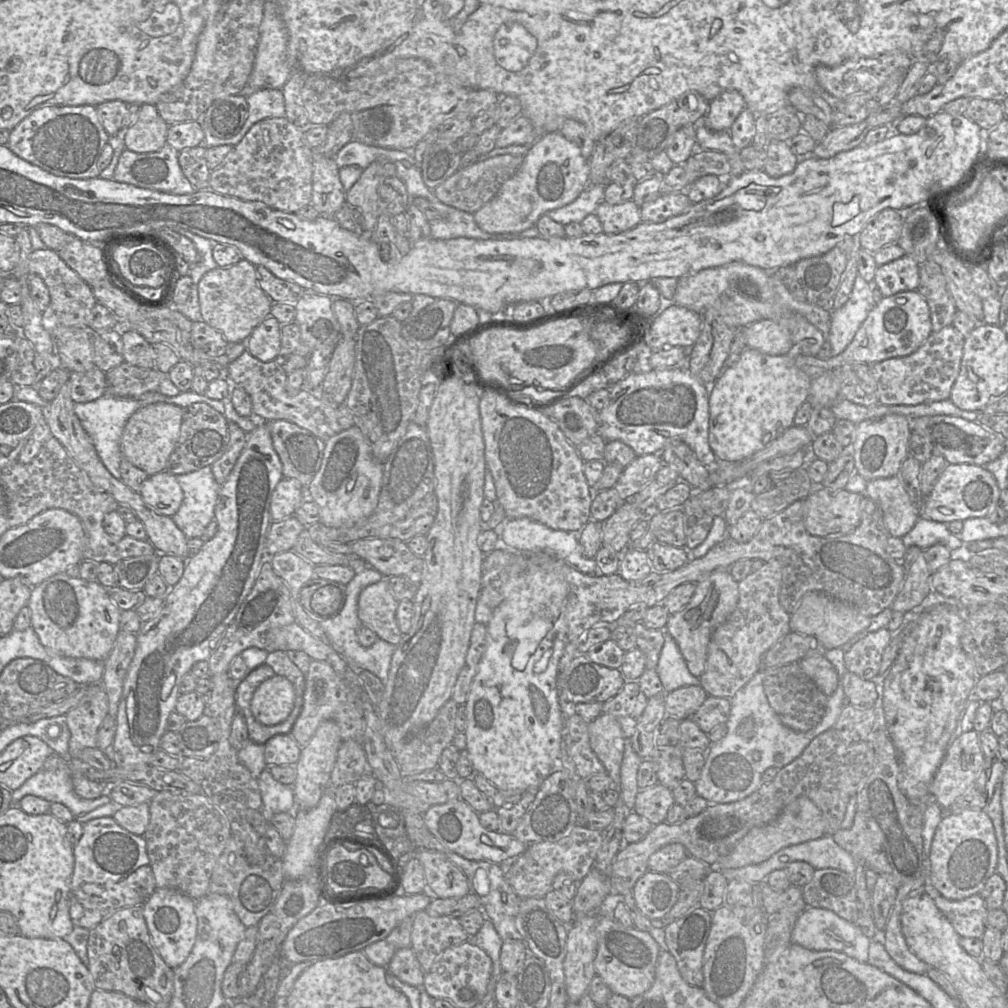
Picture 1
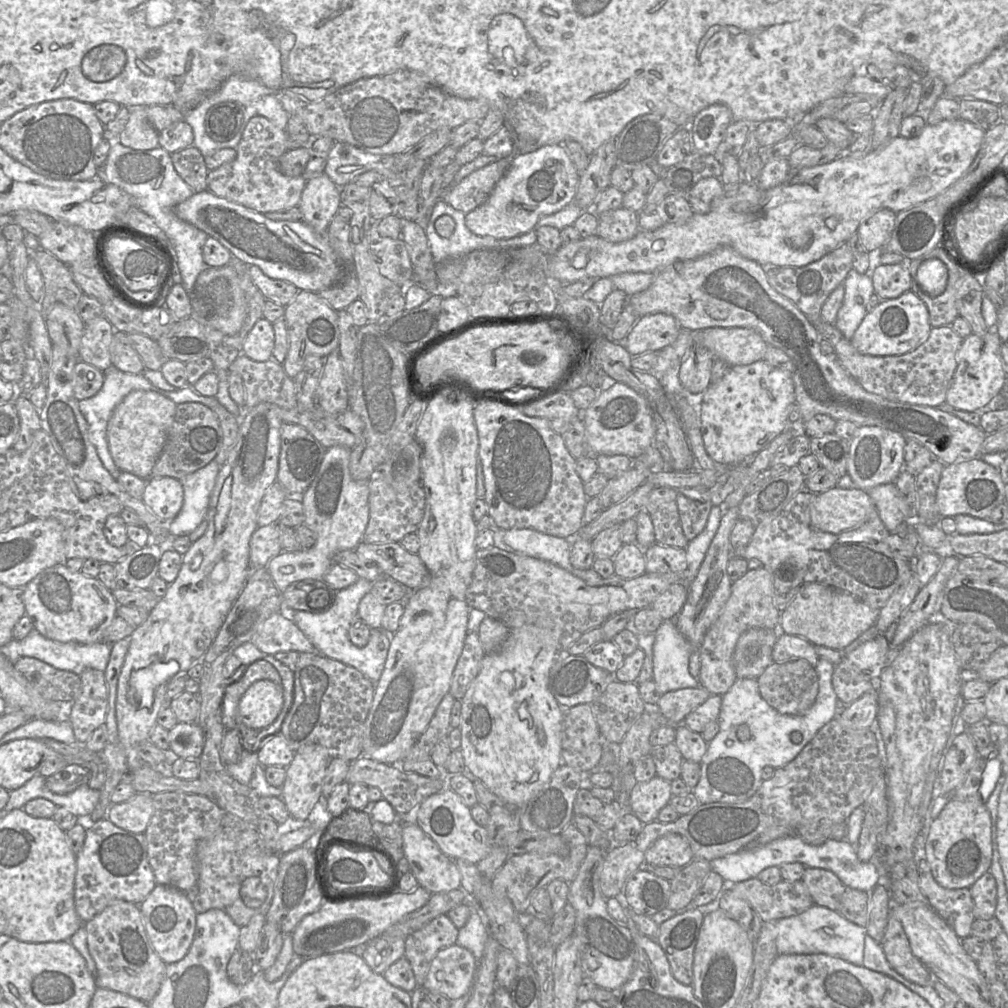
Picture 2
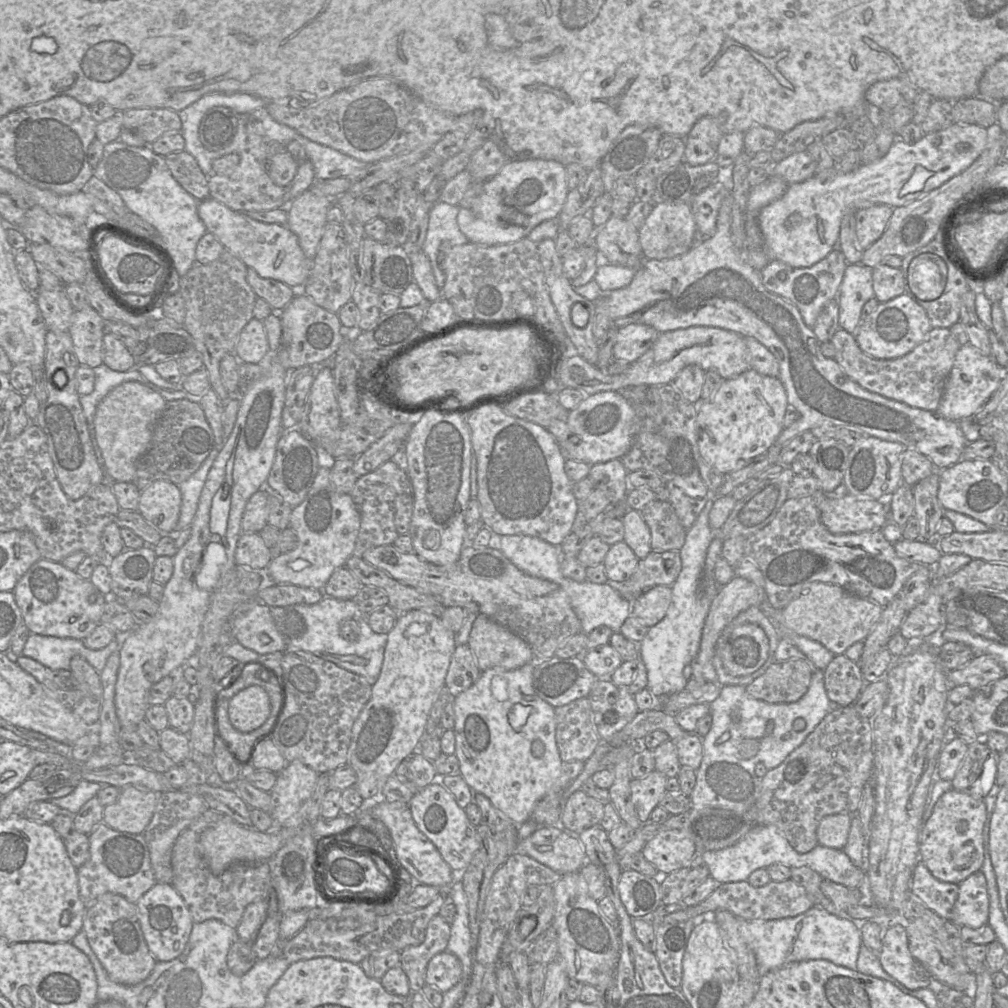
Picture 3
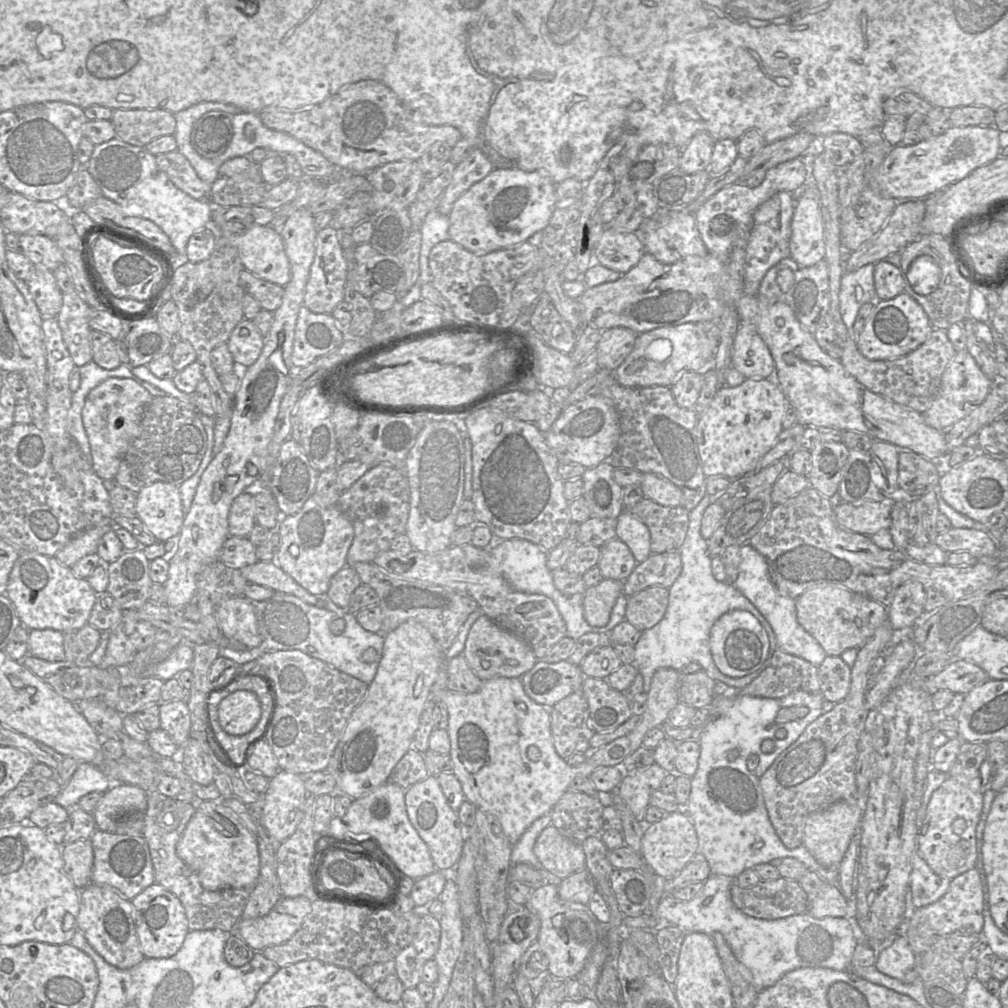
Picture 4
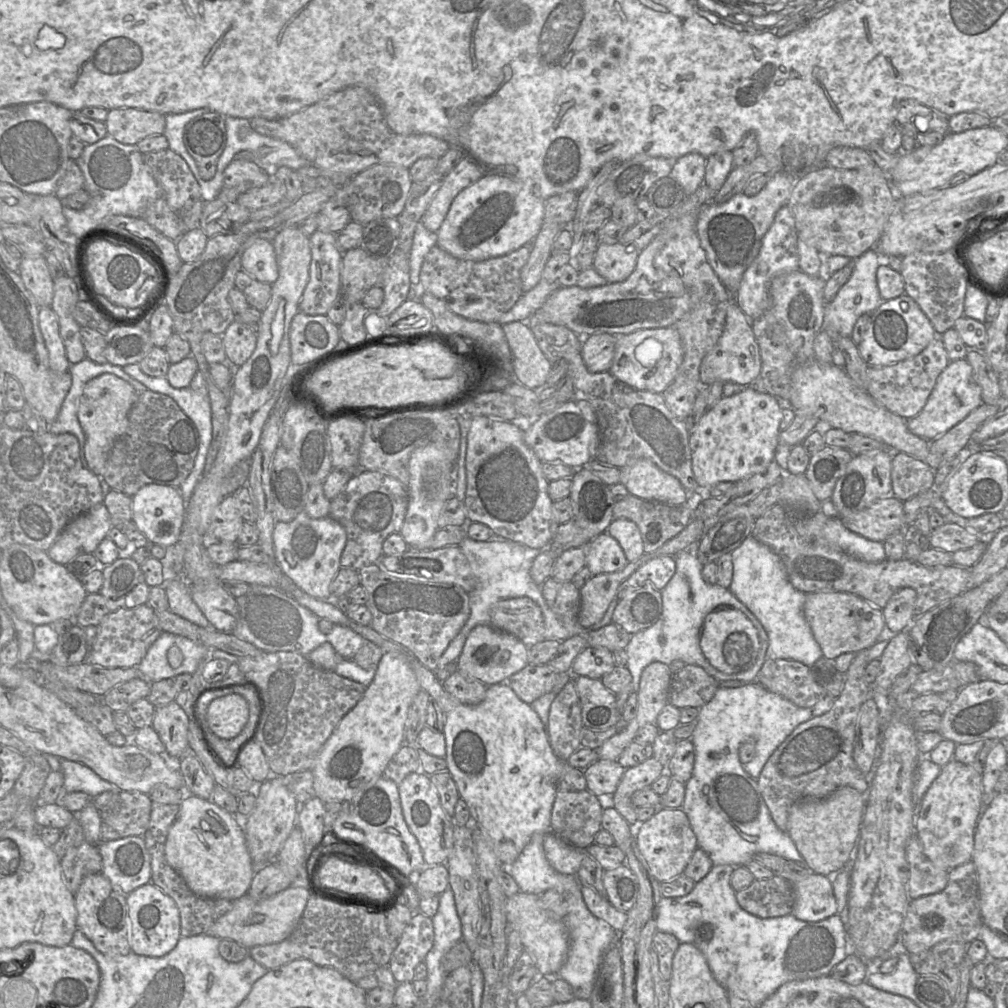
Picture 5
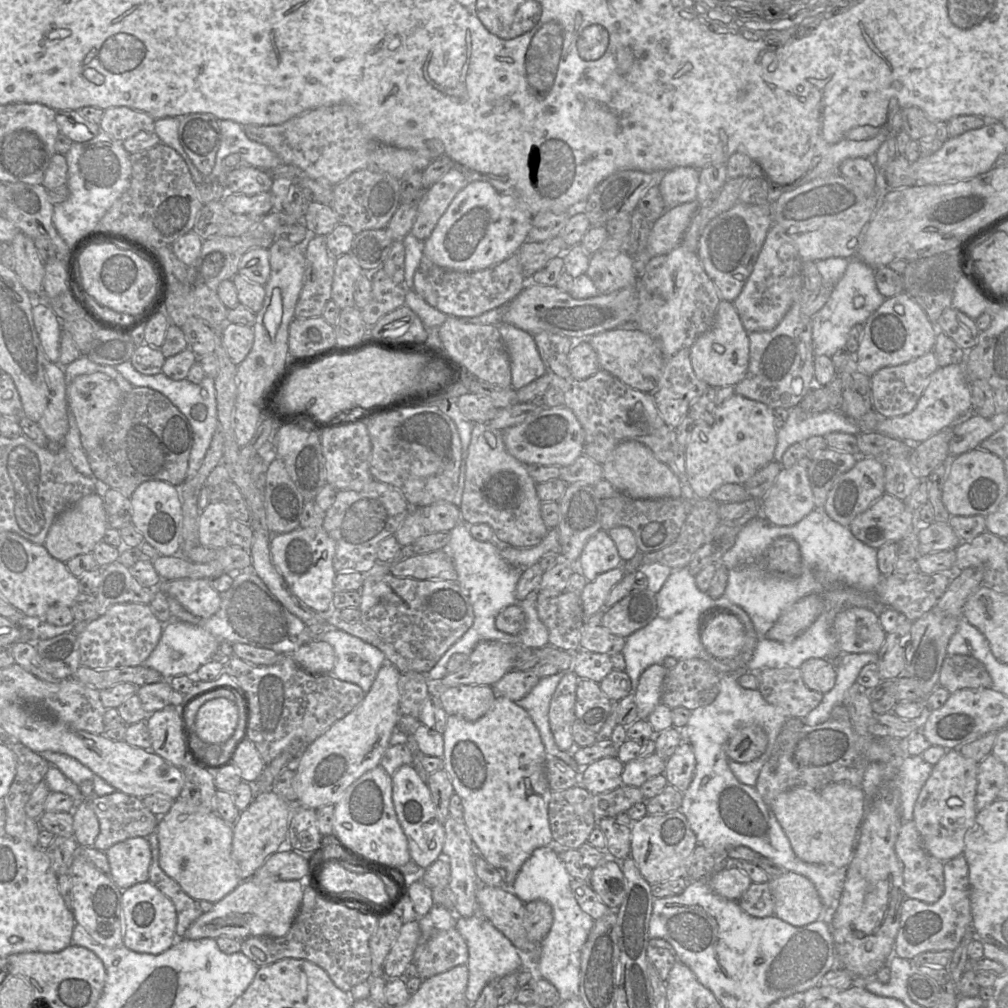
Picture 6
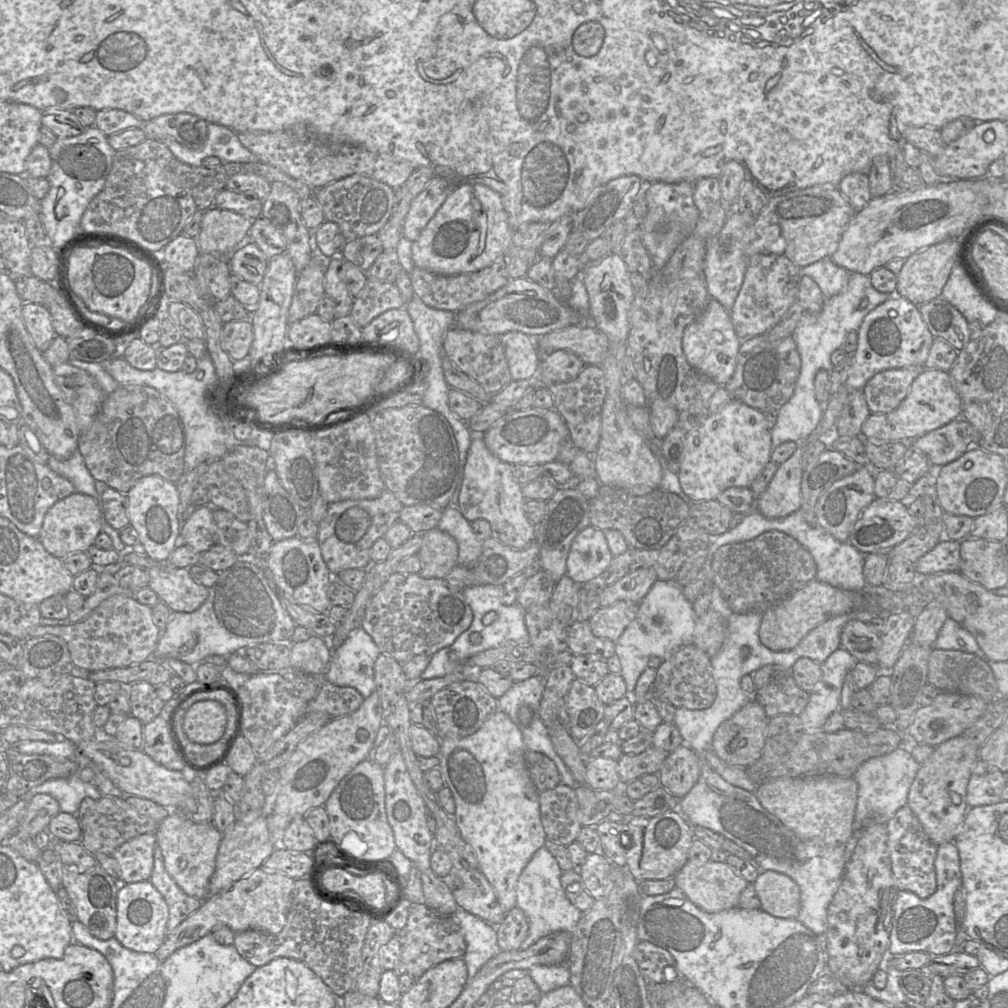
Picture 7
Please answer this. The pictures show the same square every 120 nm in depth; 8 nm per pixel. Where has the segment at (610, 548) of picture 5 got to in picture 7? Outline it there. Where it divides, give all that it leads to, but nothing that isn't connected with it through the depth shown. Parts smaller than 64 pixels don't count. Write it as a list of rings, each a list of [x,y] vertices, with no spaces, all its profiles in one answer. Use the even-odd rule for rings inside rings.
[[[590,525],[571,544],[566,561],[566,575],[578,584],[586,583],[598,578],[612,559],[604,532]]]

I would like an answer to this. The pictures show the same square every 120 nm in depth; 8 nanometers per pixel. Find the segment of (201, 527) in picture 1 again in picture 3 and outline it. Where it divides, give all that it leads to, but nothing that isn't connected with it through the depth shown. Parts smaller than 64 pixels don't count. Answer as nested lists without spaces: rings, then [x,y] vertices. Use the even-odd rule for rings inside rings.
[[[213,448],[199,469],[187,480],[178,484],[181,492],[181,509],[176,528],[173,532],[180,532],[191,525],[208,472],[220,451],[220,449]]]

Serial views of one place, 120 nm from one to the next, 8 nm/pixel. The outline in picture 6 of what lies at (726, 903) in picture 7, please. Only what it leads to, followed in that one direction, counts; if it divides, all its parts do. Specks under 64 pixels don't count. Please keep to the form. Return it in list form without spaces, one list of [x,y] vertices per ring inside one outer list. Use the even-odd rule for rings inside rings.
[[[737,867],[712,873],[707,881],[716,894],[733,901],[739,901],[752,883],[749,876]]]

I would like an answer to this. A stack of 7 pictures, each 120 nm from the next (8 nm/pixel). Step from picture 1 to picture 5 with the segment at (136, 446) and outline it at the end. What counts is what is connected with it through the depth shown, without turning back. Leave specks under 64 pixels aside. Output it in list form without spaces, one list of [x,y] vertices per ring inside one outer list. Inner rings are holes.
[[[103,373],[86,383],[78,405],[78,420],[85,434],[85,458],[96,475],[104,474],[108,454],[114,442],[128,428],[128,415],[137,401],[138,392],[114,374]]]

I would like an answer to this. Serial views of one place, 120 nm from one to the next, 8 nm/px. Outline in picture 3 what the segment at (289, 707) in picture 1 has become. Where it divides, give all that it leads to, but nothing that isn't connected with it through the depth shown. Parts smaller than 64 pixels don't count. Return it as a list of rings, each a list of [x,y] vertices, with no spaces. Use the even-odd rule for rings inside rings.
[[[258,685],[239,691],[228,703],[231,724],[240,732],[252,732],[269,717],[271,703],[267,692]]]

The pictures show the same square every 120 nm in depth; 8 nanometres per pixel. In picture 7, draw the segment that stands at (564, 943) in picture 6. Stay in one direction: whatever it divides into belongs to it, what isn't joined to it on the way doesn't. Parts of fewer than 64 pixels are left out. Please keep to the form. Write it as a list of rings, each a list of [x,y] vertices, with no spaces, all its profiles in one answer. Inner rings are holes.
[[[545,848],[538,849],[519,876],[516,886],[516,907],[528,918],[529,931],[520,949],[527,949],[540,938],[554,932],[572,933],[582,912],[567,898],[561,885],[562,870],[552,854]],[[567,963],[558,965],[535,965],[528,970],[511,969],[499,978],[520,979],[529,975],[542,993],[570,985],[570,971]]]

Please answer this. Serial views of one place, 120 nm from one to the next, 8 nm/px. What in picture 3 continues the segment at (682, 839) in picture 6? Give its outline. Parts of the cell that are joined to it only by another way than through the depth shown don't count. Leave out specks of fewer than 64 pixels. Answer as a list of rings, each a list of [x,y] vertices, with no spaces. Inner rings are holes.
[[[673,829],[656,834],[641,853],[660,875],[668,875],[688,866],[697,855],[697,848],[691,834]]]

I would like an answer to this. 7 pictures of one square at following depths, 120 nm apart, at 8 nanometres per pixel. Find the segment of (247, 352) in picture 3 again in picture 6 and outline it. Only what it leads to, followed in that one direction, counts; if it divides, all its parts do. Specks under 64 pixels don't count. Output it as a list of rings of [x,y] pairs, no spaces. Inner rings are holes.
[[[226,322],[220,329],[222,344],[235,365],[239,365],[248,355],[254,343],[252,327]]]

